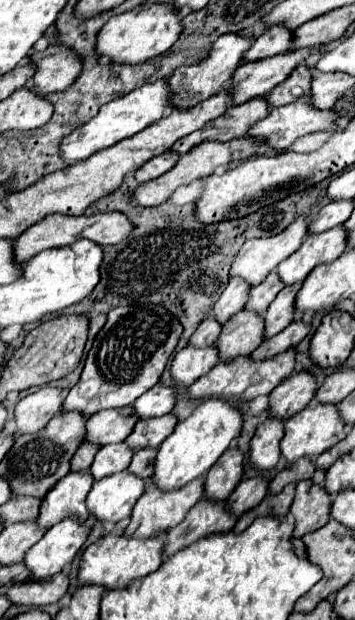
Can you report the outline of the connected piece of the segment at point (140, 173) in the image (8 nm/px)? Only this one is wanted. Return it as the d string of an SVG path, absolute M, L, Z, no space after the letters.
M172 151L162 153L162 155L158 155L158 157L150 159L148 163L144 163L144 165L134 173L134 177L136 177L140 183L152 181L152 179L156 179L156 177L164 175L168 169L172 169L172 165L174 165L174 163L178 163L178 159L180 159L180 155L178 155L178 153L172 153Z

